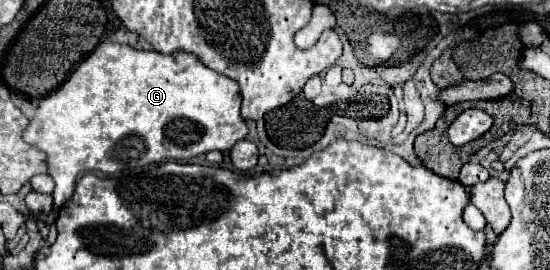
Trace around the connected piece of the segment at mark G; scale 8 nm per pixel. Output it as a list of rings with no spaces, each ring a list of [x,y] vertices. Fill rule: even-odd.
[[[104,40],[78,64],[60,88],[38,100],[36,114],[24,128],[22,138],[46,154],[48,172],[56,182],[52,192],[54,206],[60,208],[72,196],[80,172],[98,170],[116,174],[124,168],[164,162],[170,158],[190,160],[210,150],[228,152],[248,134],[246,122],[240,116],[240,102],[242,96],[238,94],[238,84],[202,66],[192,54],[158,54],[154,50],[136,50],[126,44]]]

